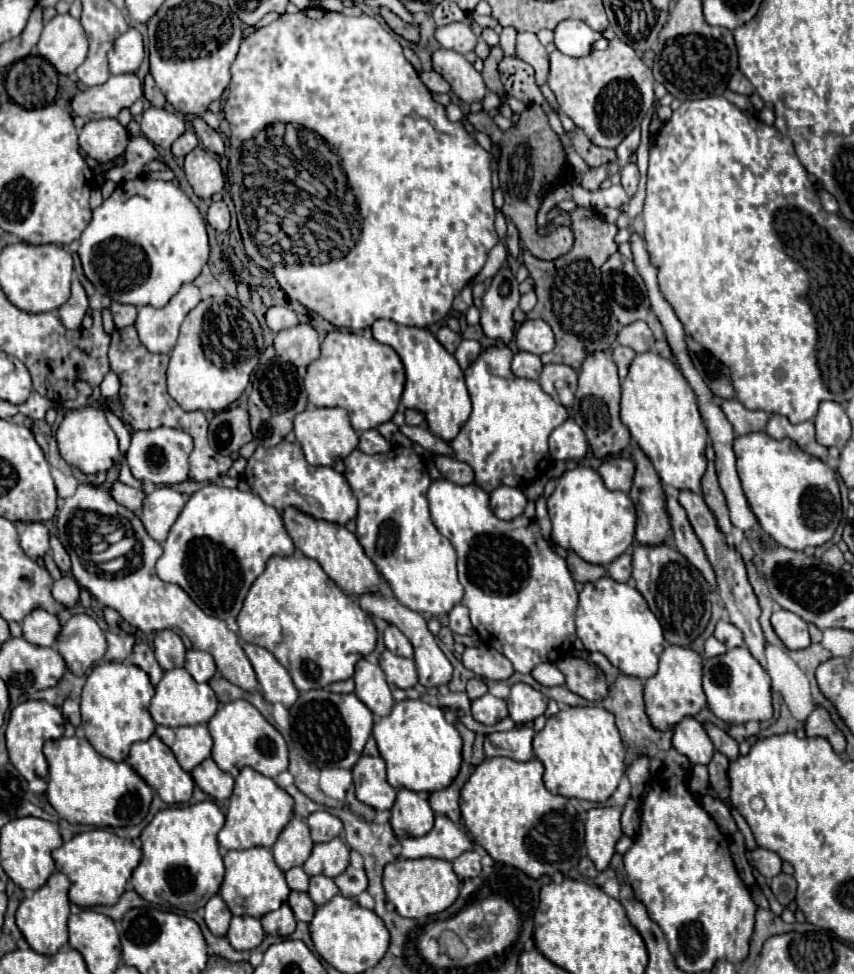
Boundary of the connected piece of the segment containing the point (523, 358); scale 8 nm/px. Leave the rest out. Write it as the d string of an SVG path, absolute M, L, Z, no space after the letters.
M516 352L514 360L512 360L512 372L520 378L528 378L528 380L538 380L540 372L542 372L542 362L540 356L530 354L530 352Z

